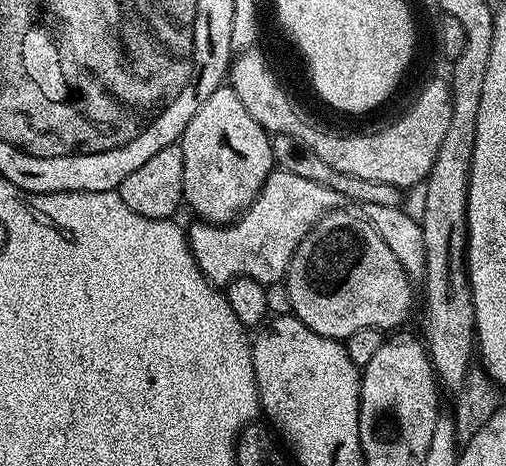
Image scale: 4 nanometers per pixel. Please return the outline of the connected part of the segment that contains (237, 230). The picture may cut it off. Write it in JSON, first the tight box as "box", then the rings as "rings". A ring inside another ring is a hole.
{"box":[188,168,343,288],"rings":[[[275,168],[254,201],[233,222],[195,221],[195,226],[188,230],[190,251],[203,276],[219,288],[243,278],[263,284],[282,282],[296,248],[343,202],[340,192],[332,192],[332,188],[324,188],[324,184],[316,184],[316,180],[304,180],[304,176]]]}

